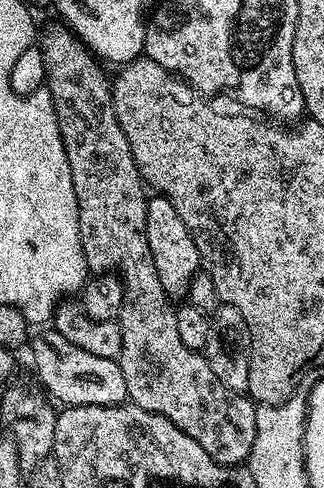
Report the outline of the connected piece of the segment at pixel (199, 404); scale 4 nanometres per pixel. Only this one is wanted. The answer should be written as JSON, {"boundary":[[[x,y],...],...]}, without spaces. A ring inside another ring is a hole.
{"boundary":[[[59,25],[60,27],[48,27],[39,32],[38,47],[40,43],[40,59],[44,62],[44,79],[52,104],[56,110],[58,117],[58,129],[62,137],[62,145],[64,152],[68,158],[70,165],[70,177],[74,185],[74,197],[78,205],[78,233],[82,241],[82,253],[86,257],[86,265],[89,272],[98,275],[107,275],[109,273],[118,273],[122,285],[124,286],[124,296],[122,297],[122,313],[119,317],[120,328],[122,329],[122,353],[119,357],[120,368],[122,369],[122,377],[126,377],[126,389],[128,390],[128,399],[135,407],[146,409],[150,413],[156,413],[162,417],[166,417],[178,429],[182,429],[182,433],[186,433],[190,437],[194,437],[194,441],[198,441],[198,445],[202,445],[202,449],[206,449],[206,453],[214,461],[224,464],[225,467],[234,467],[243,464],[248,458],[248,454],[252,452],[254,445],[254,437],[256,436],[256,413],[257,404],[248,398],[247,394],[231,391],[218,381],[218,377],[214,375],[210,365],[207,363],[205,356],[199,351],[191,351],[186,349],[186,345],[182,345],[182,341],[178,334],[178,317],[176,316],[176,307],[173,300],[169,299],[166,289],[162,289],[162,281],[158,277],[158,269],[154,269],[154,261],[150,257],[150,245],[146,237],[146,209],[148,208],[149,196],[144,195],[146,192],[146,184],[140,178],[140,170],[138,165],[134,165],[134,153],[130,153],[130,141],[126,141],[126,133],[122,133],[122,125],[118,125],[118,117],[112,108],[112,88],[110,86],[109,76],[104,76],[105,68],[101,62],[96,59],[91,51],[85,47],[84,42],[79,39],[73,32],[71,27],[67,25]]]}

